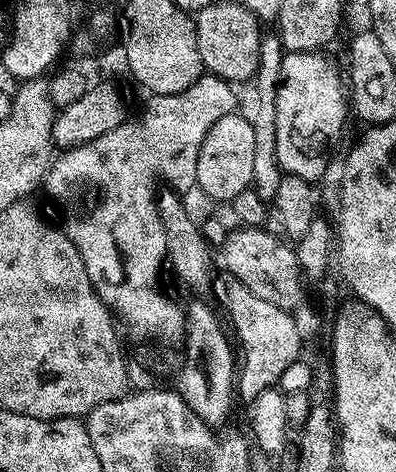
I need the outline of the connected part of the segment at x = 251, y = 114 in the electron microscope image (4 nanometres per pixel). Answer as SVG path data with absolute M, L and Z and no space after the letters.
M270 33L263 38L260 45L260 57L258 59L258 72L249 80L248 87L251 91L247 95L239 94L236 99L236 111L248 121L256 133L256 158L252 164L253 190L260 193L264 200L273 200L276 189L280 189L280 181L284 174L278 166L278 154L276 153L276 93L278 92L278 74L282 68L282 56L284 48L277 34Z

